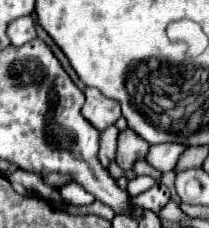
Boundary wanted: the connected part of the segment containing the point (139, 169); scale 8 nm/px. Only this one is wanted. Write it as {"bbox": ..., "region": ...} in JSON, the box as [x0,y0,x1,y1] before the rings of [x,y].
{"bbox":[133,161,162,181],"region":[[[138,161],[138,163],[134,165],[133,171],[137,176],[150,175],[150,177],[154,177],[156,181],[162,177],[162,171],[158,171],[158,169],[150,167],[150,165],[148,165],[148,161]]]}

